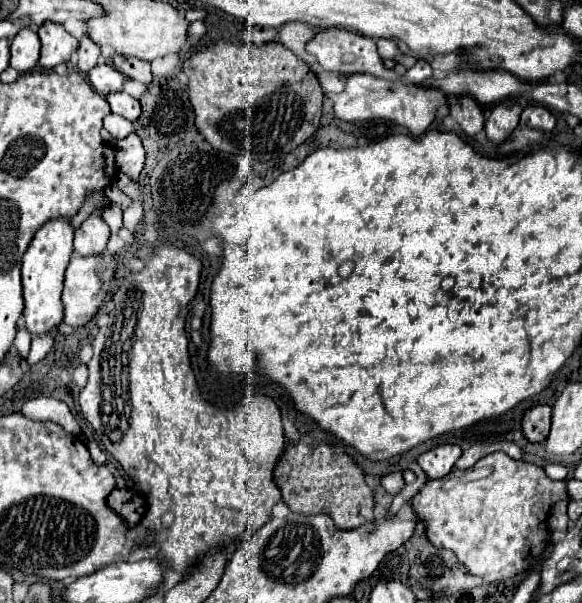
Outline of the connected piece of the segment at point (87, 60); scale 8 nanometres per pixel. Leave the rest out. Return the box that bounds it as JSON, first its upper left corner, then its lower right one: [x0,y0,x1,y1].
[78,35,100,75]

